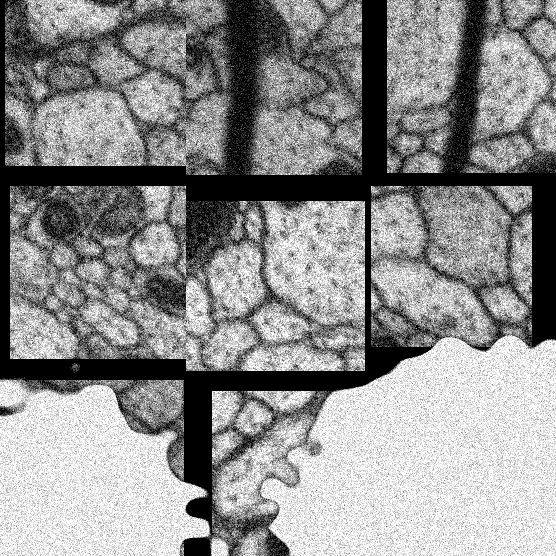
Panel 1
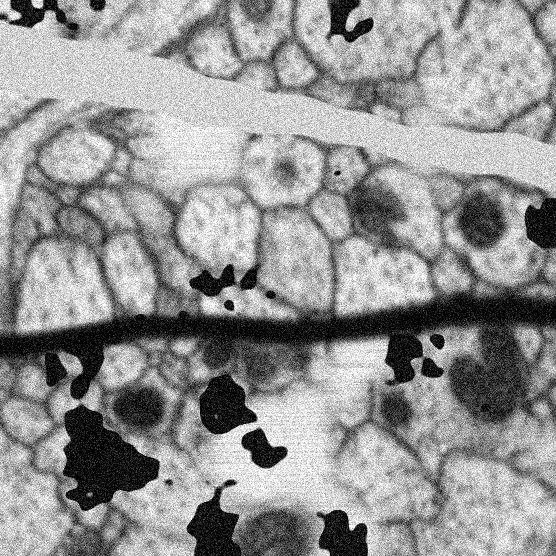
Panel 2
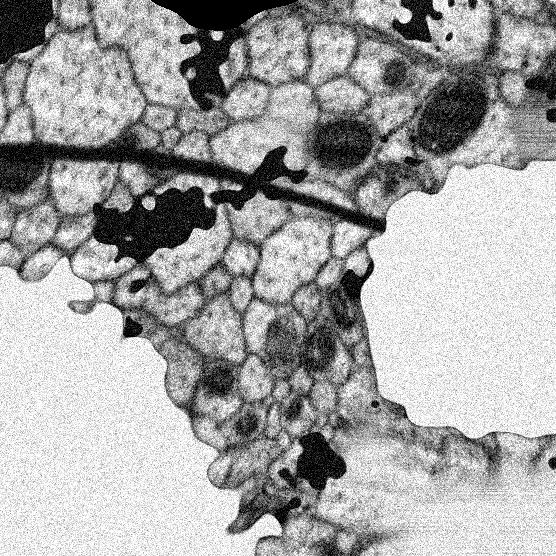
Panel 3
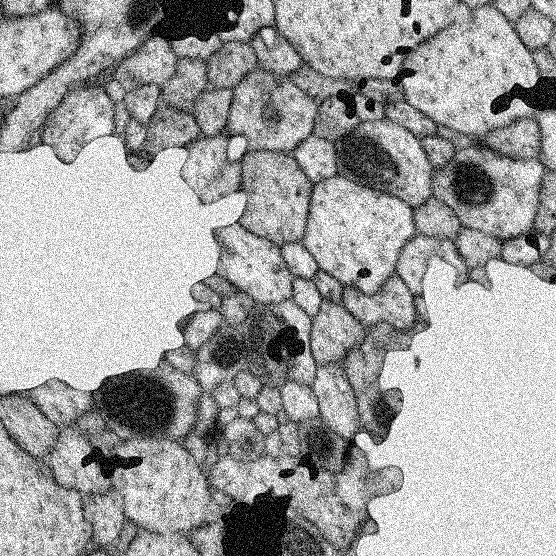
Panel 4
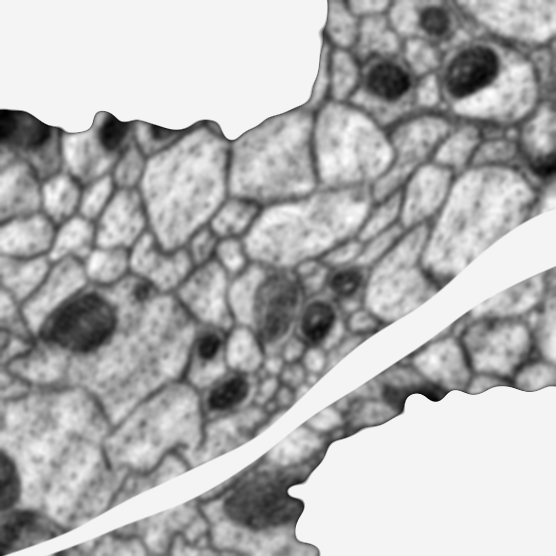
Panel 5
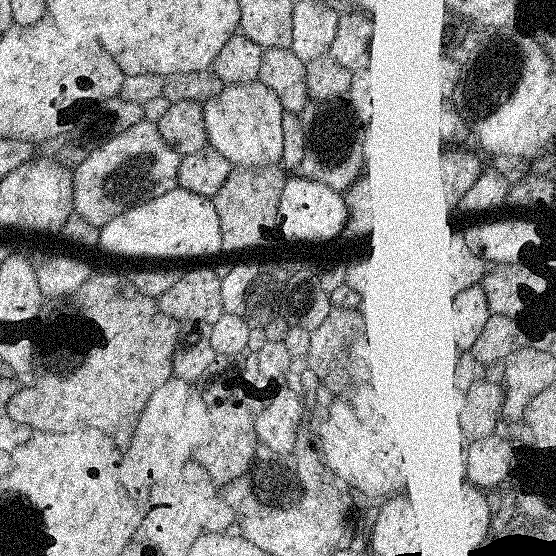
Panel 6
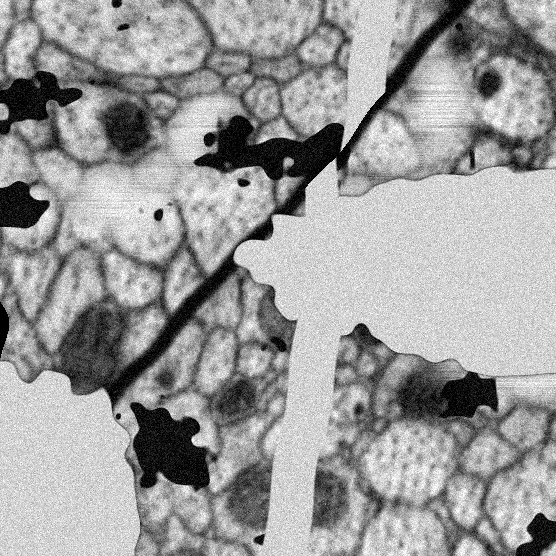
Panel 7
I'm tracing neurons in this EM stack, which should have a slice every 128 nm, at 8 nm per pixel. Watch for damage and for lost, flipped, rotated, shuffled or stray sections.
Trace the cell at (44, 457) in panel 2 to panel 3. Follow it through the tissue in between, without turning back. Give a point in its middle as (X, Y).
(467, 461)

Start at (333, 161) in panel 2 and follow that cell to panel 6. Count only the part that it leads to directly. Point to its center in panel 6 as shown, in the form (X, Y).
(183, 129)

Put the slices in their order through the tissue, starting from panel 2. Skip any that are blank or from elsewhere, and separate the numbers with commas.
2, 4, 7, 5, 1, 6, 3

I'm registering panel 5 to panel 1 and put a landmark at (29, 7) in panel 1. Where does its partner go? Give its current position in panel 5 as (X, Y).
(534, 95)

